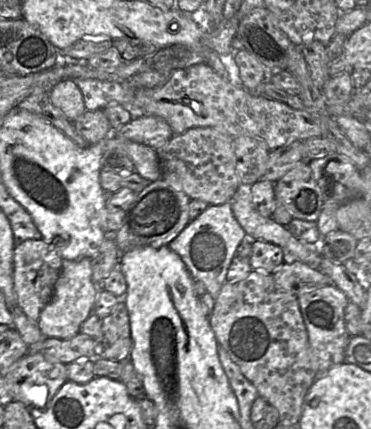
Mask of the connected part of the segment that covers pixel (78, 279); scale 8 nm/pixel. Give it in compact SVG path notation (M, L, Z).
M90 258L63 260L51 299L37 320L37 326L43 337L70 339L79 334L81 324L92 314L98 291L92 281Z

